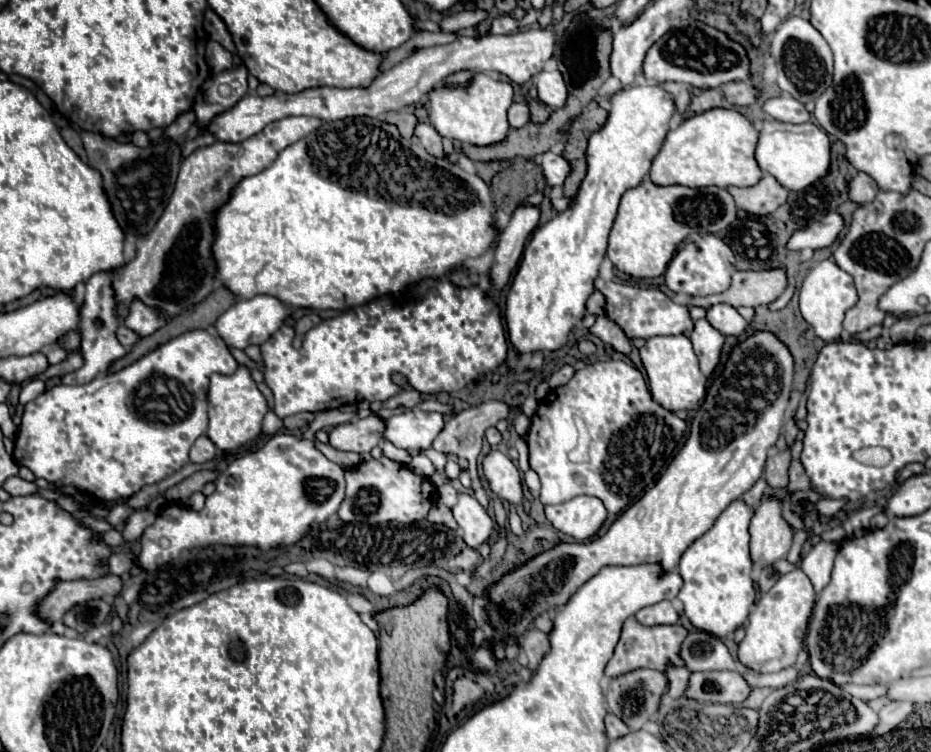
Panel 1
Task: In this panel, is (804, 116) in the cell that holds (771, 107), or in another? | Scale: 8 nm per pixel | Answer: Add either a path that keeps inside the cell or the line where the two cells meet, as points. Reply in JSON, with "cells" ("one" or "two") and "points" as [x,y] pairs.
{"cells":"one","points":[[788,115]]}

